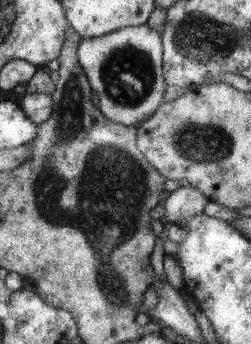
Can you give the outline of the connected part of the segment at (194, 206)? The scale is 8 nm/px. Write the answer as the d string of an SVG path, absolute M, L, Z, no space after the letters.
M195 186L179 187L167 195L164 216L170 224L184 224L184 220L202 213L207 201L207 196Z

